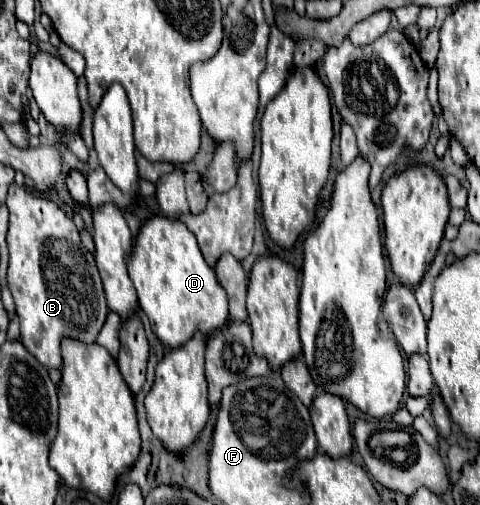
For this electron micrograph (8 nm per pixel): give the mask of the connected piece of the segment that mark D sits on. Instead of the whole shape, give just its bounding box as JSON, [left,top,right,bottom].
[129,215,229,347]

